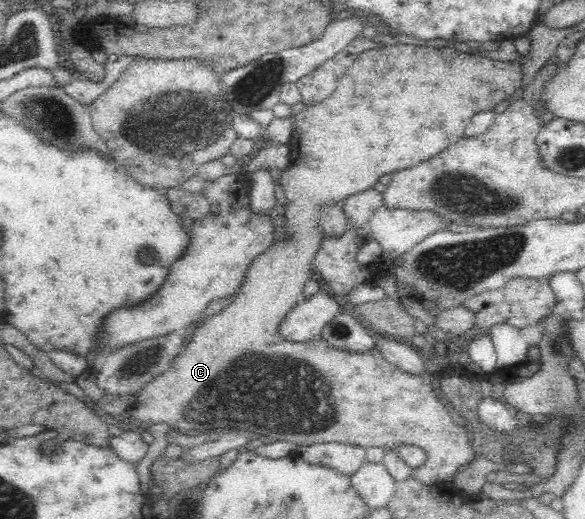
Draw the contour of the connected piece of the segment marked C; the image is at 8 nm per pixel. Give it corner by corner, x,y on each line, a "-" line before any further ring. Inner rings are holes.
373,45
370,49
364,50
358,54
352,68
346,71
346,74
340,78
336,90
321,103
306,106
293,119
293,128
288,147
290,150
290,164
282,172
282,186
284,193
288,198
286,204
286,218
288,224
284,230
290,234
290,240
273,242
269,249
254,259
254,262
248,269
246,278
242,282
239,293
233,300
232,304
224,308
222,311
207,316
201,320
200,324
192,332
192,336
188,342
183,342
180,352
172,356
170,360
170,368
166,372
162,372
156,378
152,378
150,382
146,382
144,386
134,393
134,406
128,410
129,416
139,420
140,423
147,425
155,425
165,423
171,430
178,433
187,434
190,437
198,435
201,437
204,432
214,430
214,428
238,428
240,430
250,430
252,436
259,436
266,441
286,441
296,443
297,445
311,445
316,443
351,444
359,447
367,448
369,446
379,446
384,450
390,450
398,444
412,444
426,451
426,462
418,468
412,469
412,476
422,484
433,485
434,483
446,483
450,486
455,474
463,466
468,464
468,460
474,458
474,450
471,443
471,432
469,428
462,428
460,425
452,421
448,410
440,403
440,394
438,388
433,386
432,375
424,375
416,377
410,375
398,367
390,364
384,355
372,346
366,352
348,352
334,348
324,339
320,338
316,342
297,343
282,339
278,335
278,324
280,320
290,312
291,308
297,305
296,297
303,292
304,286
314,275
312,262
314,254
318,252
318,246
322,242
322,235
319,230
319,219
321,208
324,205
339,205
342,200
348,196
353,196
358,192
371,189
371,186
377,183
378,179
385,174
389,174
399,169
406,169
418,165
420,162
429,160
432,156
437,156
442,150
445,150
450,144
458,142
465,136
465,128
468,126
469,120
476,114
484,110
493,109
505,98
509,98
522,84
522,67
521,62
504,62
496,61
490,58
481,57
478,54
464,55
463,52
456,51
452,47
426,47
418,45

